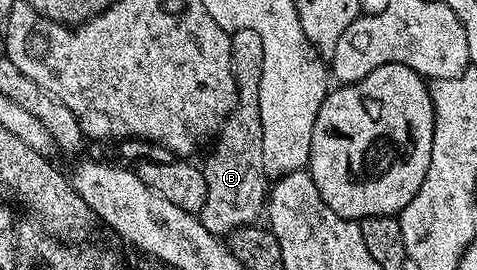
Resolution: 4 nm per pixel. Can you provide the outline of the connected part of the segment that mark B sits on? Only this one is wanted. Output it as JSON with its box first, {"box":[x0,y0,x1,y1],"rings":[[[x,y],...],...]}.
{"box":[199,29,266,235],"rings":[[[237,29],[231,34],[232,74],[236,77],[237,99],[231,115],[214,138],[212,154],[202,161],[206,179],[206,203],[199,211],[206,231],[231,235],[235,229],[255,225],[266,209],[266,174],[263,169],[263,131],[259,118],[258,87],[264,74],[262,39],[253,29]]]}

